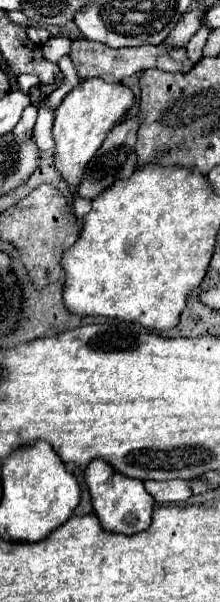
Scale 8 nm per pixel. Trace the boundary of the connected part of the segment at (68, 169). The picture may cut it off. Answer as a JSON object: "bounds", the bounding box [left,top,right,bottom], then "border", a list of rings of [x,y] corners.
{"bounds":[54,78,134,214],"border":[[[90,78],[80,82],[72,92],[66,94],[62,104],[54,112],[54,164],[56,170],[60,172],[62,180],[68,184],[70,190],[70,202],[68,202],[68,212],[74,214],[72,200],[76,198],[78,184],[82,180],[82,174],[88,166],[88,162],[96,156],[98,148],[106,140],[108,132],[130,112],[134,106],[134,96],[132,90],[122,86],[122,84],[108,84],[98,78]]]}

